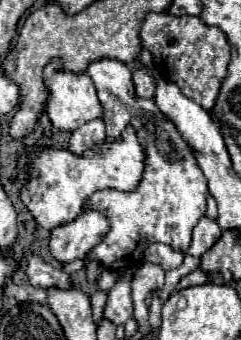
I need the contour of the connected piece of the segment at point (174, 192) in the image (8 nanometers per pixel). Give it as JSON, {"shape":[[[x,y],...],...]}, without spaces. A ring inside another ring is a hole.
{"shape":[[[104,58],[92,62],[86,74],[94,80],[98,98],[104,106],[106,142],[120,140],[124,128],[132,126],[140,146],[144,148],[144,174],[134,192],[106,188],[96,190],[86,200],[86,208],[102,212],[110,224],[110,230],[106,232],[104,240],[88,252],[90,260],[100,262],[106,270],[118,272],[142,260],[144,250],[136,248],[140,244],[148,246],[152,242],[164,242],[174,250],[186,252],[190,246],[194,224],[198,224],[200,216],[206,214],[208,196],[206,178],[192,154],[192,148],[188,152],[186,140],[182,138],[174,122],[170,122],[170,118],[158,110],[154,98],[136,96],[130,66],[118,60]]]}

